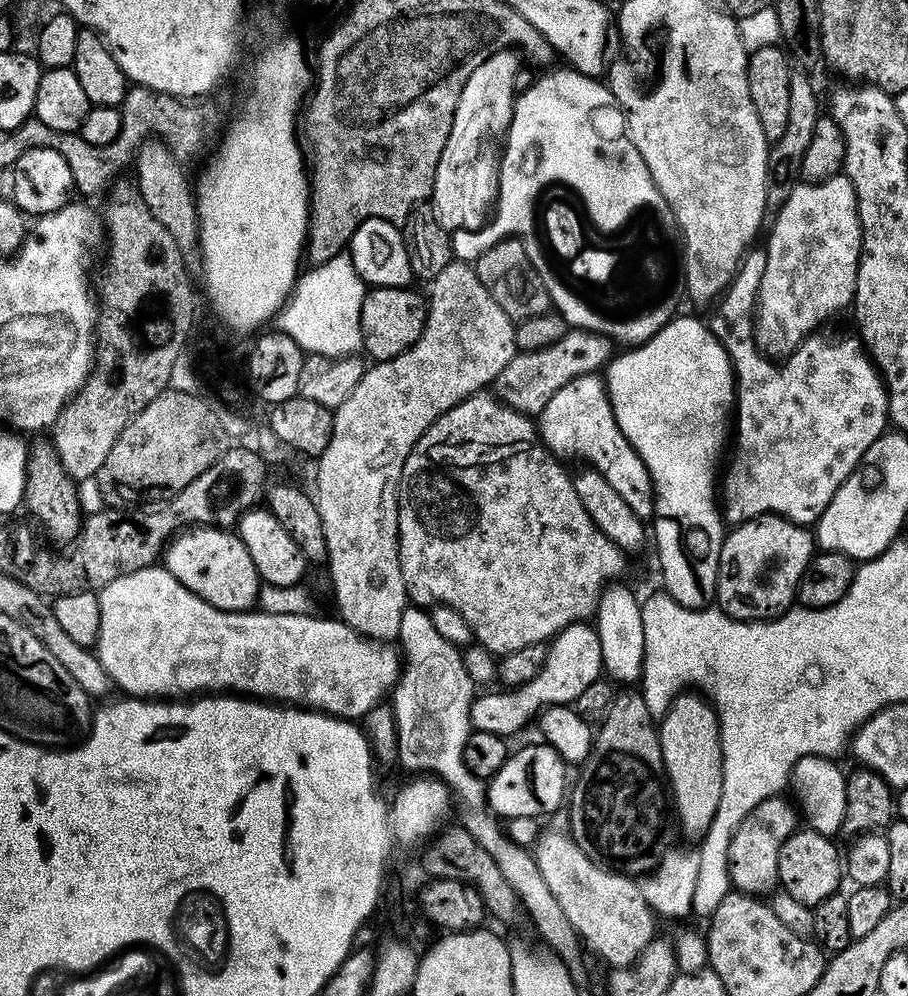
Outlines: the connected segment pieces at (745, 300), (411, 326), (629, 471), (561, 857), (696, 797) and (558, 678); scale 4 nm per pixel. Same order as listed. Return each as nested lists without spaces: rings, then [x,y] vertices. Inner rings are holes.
[[[753,246],[744,253],[743,260],[740,261],[740,268],[736,271],[736,276],[732,283],[724,290],[723,296],[719,297],[715,305],[716,313],[710,319],[712,333],[724,343],[724,349],[728,351],[728,357],[732,363],[732,371],[736,373],[736,407],[734,409],[734,444],[736,440],[736,453],[732,456],[732,461],[728,464],[728,473],[722,476],[722,516],[729,525],[735,526],[749,520],[755,516],[784,516],[796,524],[805,526],[815,525],[820,519],[820,515],[830,506],[834,494],[850,478],[850,474],[858,465],[862,454],[874,446],[874,442],[879,436],[884,435],[889,427],[888,419],[888,389],[884,387],[884,378],[880,374],[879,368],[872,363],[872,357],[868,355],[863,343],[855,335],[844,336],[841,340],[831,340],[828,336],[813,334],[807,336],[793,352],[789,352],[779,362],[769,358],[760,351],[756,345],[756,334],[754,331],[754,313],[756,310],[756,294],[762,282],[762,274],[766,274],[766,251],[763,247]]]
[[[372,286],[364,293],[360,311],[360,329],[362,330],[362,348],[369,352],[373,361],[393,360],[405,352],[418,338],[424,329],[428,317],[428,306],[425,297],[407,288],[381,288]]]
[[[599,375],[579,376],[566,382],[566,386],[562,386],[562,390],[558,390],[558,394],[554,394],[540,411],[538,431],[553,456],[581,456],[587,467],[596,468],[598,474],[602,474],[602,478],[626,498],[626,506],[630,506],[634,514],[648,518],[655,513],[656,494],[652,491],[650,474],[634,446],[630,446],[622,434],[610,406],[608,387]]]
[[[560,832],[546,833],[537,842],[534,857],[550,894],[558,900],[577,937],[612,968],[635,965],[642,950],[646,950],[653,940],[655,932],[652,931],[656,928],[652,921],[654,913],[642,898],[639,883],[633,877],[609,870],[603,863],[597,862],[574,843],[571,835],[565,833],[564,836]]]
[[[685,690],[679,696],[672,699],[672,705],[668,708],[658,724],[660,733],[660,749],[662,758],[666,766],[666,774],[670,791],[672,793],[672,803],[678,821],[678,828],[681,833],[688,836],[700,838],[714,822],[714,814],[718,810],[718,802],[722,798],[722,746],[720,745],[720,719],[716,717],[716,710],[703,695],[692,690]]]
[[[586,622],[572,624],[557,633],[549,643],[546,662],[528,683],[494,694],[477,695],[472,701],[470,718],[475,731],[512,737],[542,710],[550,706],[571,705],[603,673],[601,642],[596,629]]]

